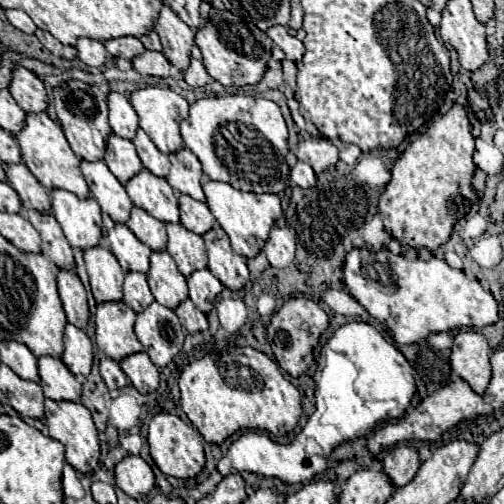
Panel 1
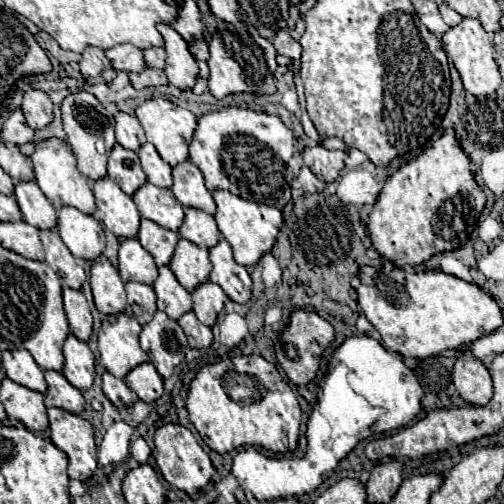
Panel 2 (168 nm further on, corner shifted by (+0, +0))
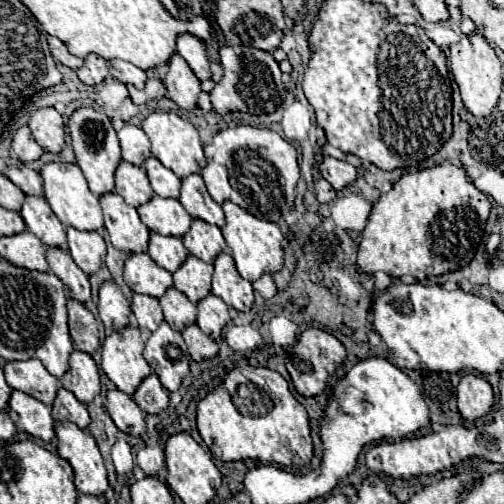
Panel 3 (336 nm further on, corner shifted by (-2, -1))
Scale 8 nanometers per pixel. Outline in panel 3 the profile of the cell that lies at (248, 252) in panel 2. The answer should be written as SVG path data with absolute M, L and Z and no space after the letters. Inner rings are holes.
M225 202L223 212L225 212L225 220L227 220L223 226L223 236L227 240L227 246L231 248L231 256L237 264L239 274L245 280L253 282L265 272L273 274L273 272L281 270L281 266L283 266L283 246L281 246L283 232L279 228L279 224L257 218L233 202Z

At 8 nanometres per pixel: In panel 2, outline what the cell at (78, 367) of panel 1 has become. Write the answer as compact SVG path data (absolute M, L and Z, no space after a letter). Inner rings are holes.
M69 335L63 347L63 355L65 355L63 367L65 379L79 391L89 389L95 379L95 357L87 347L87 343L77 341L77 337Z

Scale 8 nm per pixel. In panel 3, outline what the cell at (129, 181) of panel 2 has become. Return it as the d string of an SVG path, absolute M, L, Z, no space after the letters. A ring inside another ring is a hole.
M121 160L115 170L115 192L135 208L153 196L147 172L141 166L131 166L131 162L125 160Z

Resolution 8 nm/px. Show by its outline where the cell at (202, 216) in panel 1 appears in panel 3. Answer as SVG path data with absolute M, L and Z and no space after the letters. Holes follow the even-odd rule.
M199 218L191 222L189 232L183 236L183 244L189 250L189 254L205 262L213 262L219 252L227 250L227 242L219 226L211 226L209 222L203 222Z

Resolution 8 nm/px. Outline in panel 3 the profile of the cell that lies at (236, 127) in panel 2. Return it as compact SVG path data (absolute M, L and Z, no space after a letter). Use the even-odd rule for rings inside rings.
M233 126L219 130L209 144L205 144L207 164L201 170L205 186L223 204L231 200L251 212L253 216L279 222L285 212L293 208L295 184L299 180L299 164L295 146L265 126Z

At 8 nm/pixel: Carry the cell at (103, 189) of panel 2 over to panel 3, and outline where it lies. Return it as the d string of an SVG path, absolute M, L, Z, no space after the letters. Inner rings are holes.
M107 192L99 196L105 228L111 236L111 244L123 252L145 252L149 240L149 228L141 222L137 208L129 206L119 194Z

